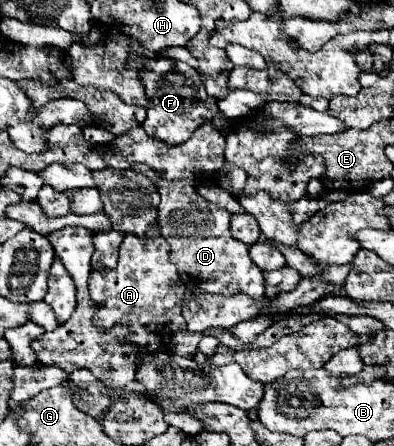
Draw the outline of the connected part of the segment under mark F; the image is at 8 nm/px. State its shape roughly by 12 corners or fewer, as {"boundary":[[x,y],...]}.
{"boundary":[[146,60],[142,128],[182,144],[220,112],[184,62]]}

